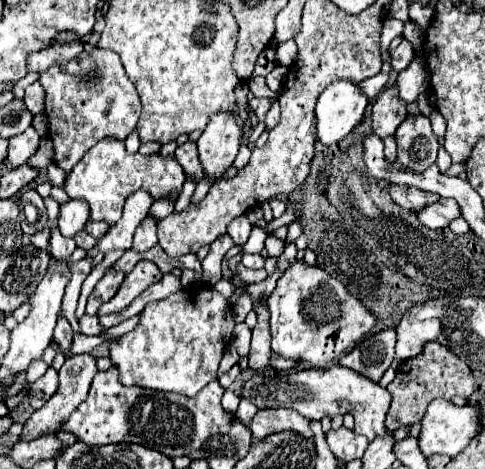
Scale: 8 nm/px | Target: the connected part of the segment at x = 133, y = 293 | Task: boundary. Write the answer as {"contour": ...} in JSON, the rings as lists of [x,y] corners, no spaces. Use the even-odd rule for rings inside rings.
{"contour":[[[139,261],[135,265],[135,269],[125,277],[117,295],[111,301],[107,301],[105,305],[101,305],[97,315],[103,317],[103,315],[109,315],[109,313],[123,311],[137,295],[141,295],[149,285],[157,283],[161,277],[163,277],[163,273],[159,271],[159,267],[153,261]]]}

